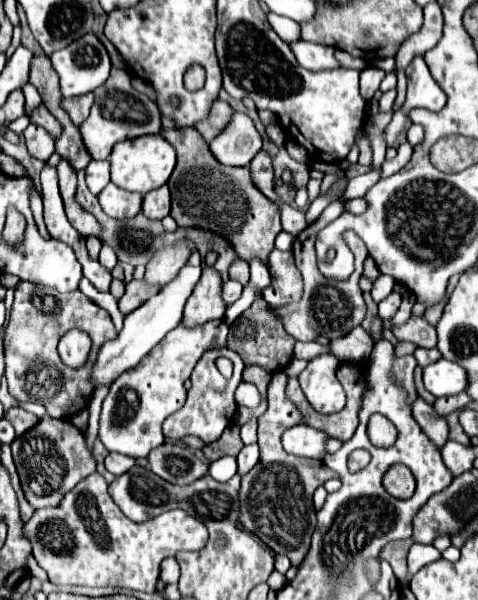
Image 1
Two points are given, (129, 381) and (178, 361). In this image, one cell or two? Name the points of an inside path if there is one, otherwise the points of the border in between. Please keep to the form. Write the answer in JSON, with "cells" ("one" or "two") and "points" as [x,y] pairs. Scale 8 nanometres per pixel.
{"cells":"one","points":[[154,370]]}

